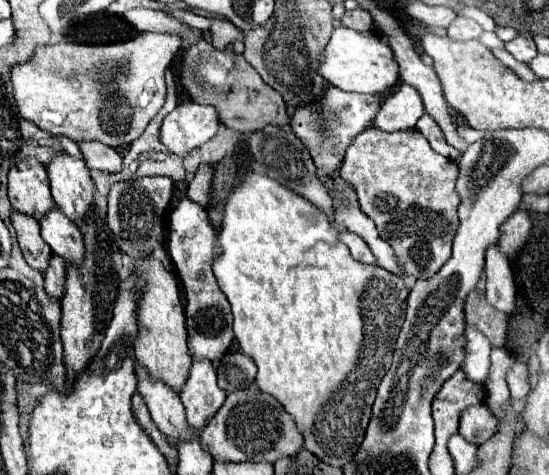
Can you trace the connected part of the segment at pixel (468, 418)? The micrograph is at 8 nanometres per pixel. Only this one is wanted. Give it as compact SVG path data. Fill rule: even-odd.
M485 404L471 406L463 412L461 424L459 424L459 434L467 442L471 442L475 446L481 446L495 432L497 432L497 418L491 414L491 410Z

